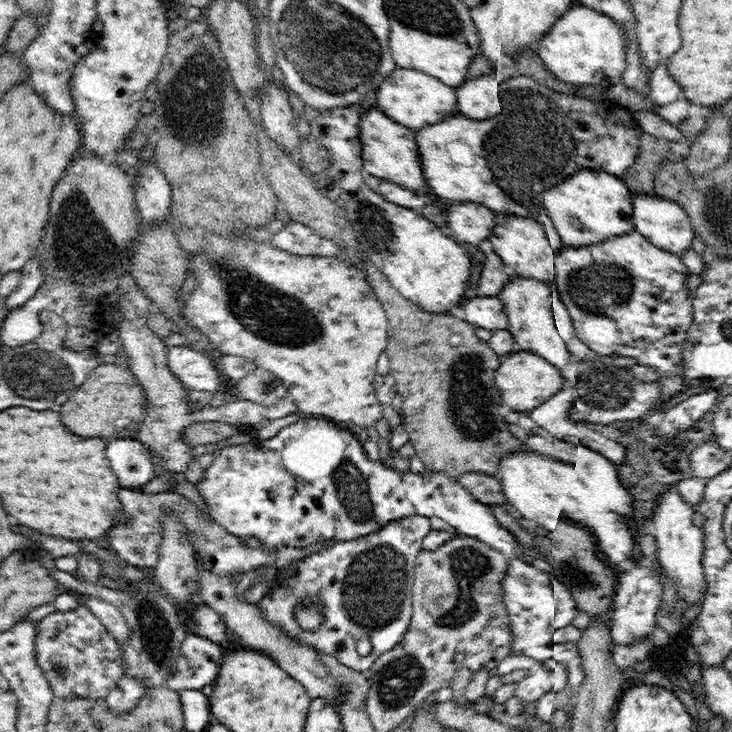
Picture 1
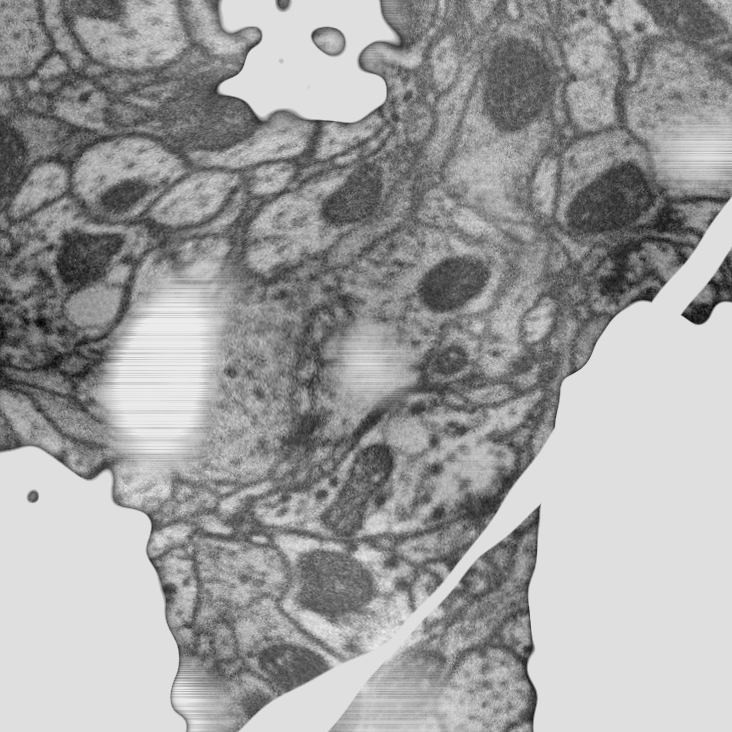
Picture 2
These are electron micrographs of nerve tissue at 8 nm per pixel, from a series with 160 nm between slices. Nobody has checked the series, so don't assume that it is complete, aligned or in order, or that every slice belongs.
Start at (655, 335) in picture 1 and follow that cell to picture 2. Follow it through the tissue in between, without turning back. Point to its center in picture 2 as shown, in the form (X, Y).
(63, 283)

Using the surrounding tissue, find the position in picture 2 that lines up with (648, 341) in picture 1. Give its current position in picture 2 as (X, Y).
(46, 311)

